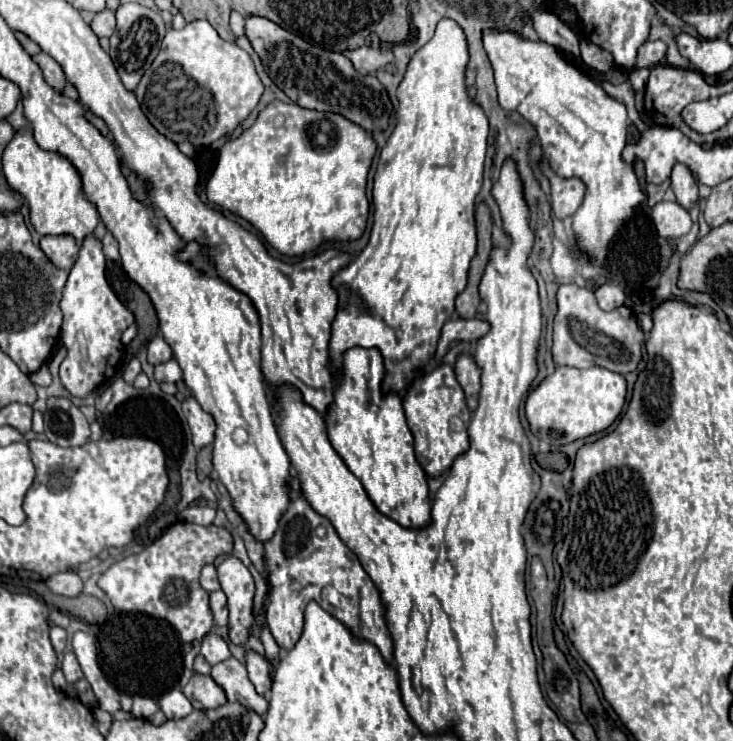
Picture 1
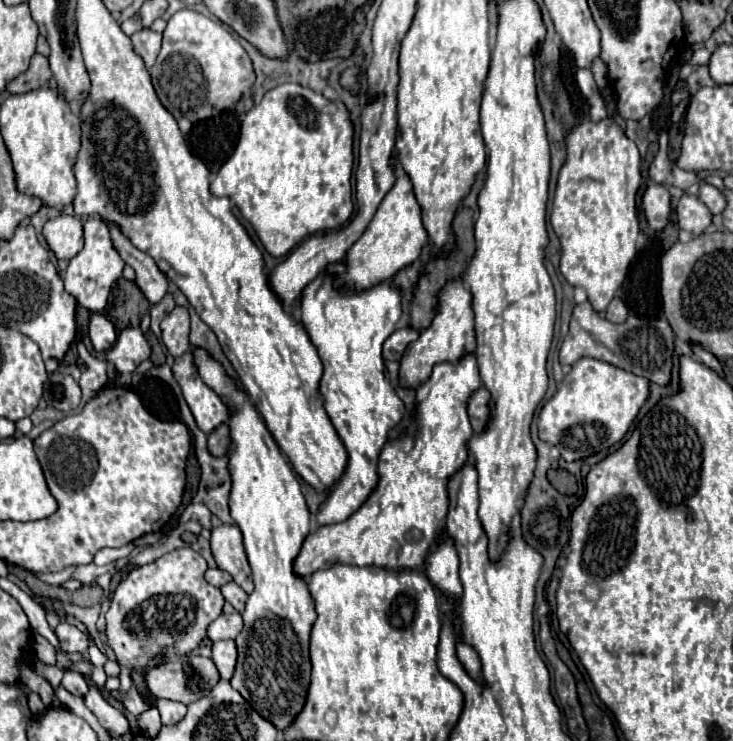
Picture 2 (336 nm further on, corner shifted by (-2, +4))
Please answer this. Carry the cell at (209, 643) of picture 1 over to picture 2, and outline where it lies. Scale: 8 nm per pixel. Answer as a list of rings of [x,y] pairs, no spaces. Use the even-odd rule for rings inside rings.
[[[235,612],[235,614],[221,614],[217,620],[213,620],[209,624],[209,630],[207,630],[207,636],[217,642],[217,640],[229,640],[229,638],[235,638],[243,628],[243,620],[241,620],[241,614]]]

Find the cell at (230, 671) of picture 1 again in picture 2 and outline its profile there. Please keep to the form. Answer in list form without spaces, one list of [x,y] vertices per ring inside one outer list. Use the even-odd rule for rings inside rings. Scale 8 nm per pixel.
[[[219,640],[213,644],[213,662],[223,680],[229,680],[233,676],[235,660],[237,660],[237,648],[233,640]]]

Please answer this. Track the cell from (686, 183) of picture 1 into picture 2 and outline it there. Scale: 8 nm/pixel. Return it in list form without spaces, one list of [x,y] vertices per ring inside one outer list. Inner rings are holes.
[[[685,194],[677,202],[677,220],[681,230],[687,230],[693,236],[699,236],[711,224],[711,212],[697,196]]]

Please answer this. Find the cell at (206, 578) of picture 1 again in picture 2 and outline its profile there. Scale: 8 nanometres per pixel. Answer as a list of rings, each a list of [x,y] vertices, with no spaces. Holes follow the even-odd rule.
[[[215,568],[215,570],[207,570],[207,572],[205,572],[205,580],[207,580],[209,584],[213,584],[213,586],[221,588],[223,584],[231,582],[231,576],[229,576],[229,572]]]

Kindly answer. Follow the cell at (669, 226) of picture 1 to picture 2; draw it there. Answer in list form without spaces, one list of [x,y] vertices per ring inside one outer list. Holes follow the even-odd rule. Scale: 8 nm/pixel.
[[[647,184],[641,196],[641,206],[643,206],[649,228],[663,230],[669,220],[669,210],[671,210],[669,190],[661,184]]]

